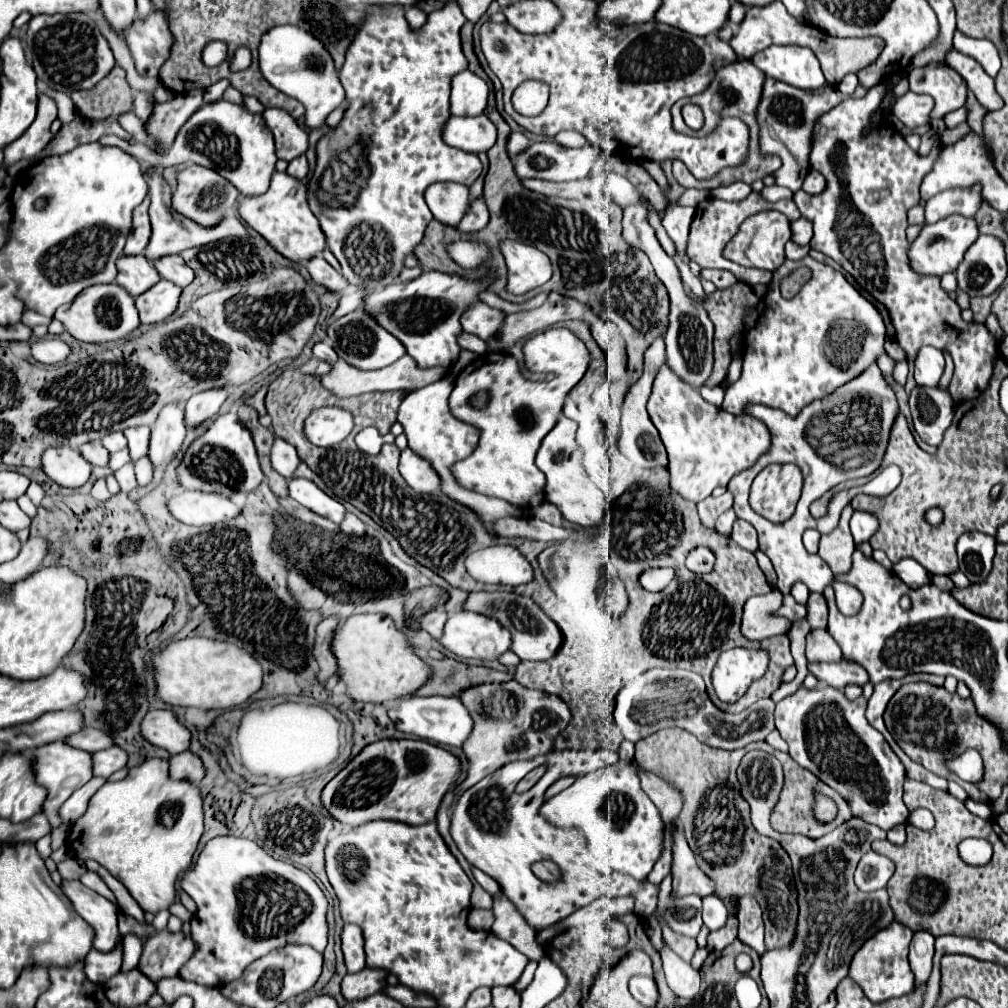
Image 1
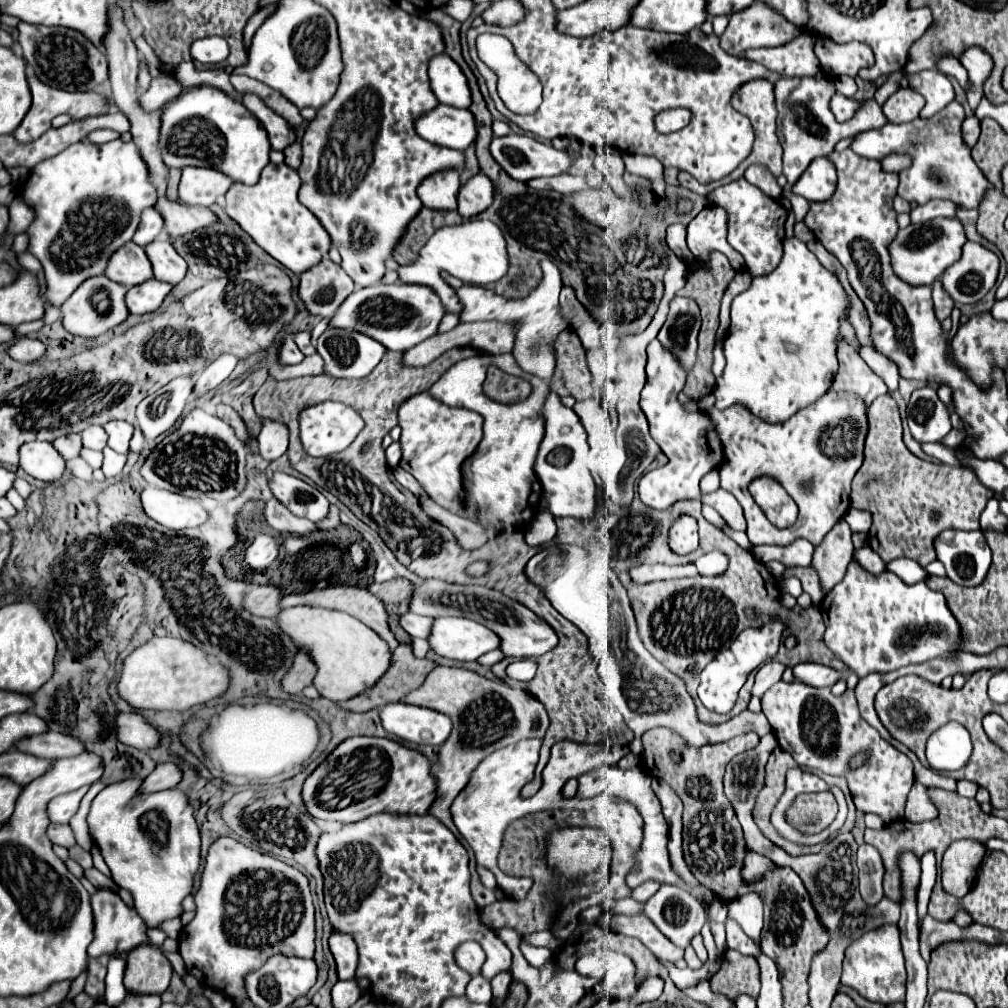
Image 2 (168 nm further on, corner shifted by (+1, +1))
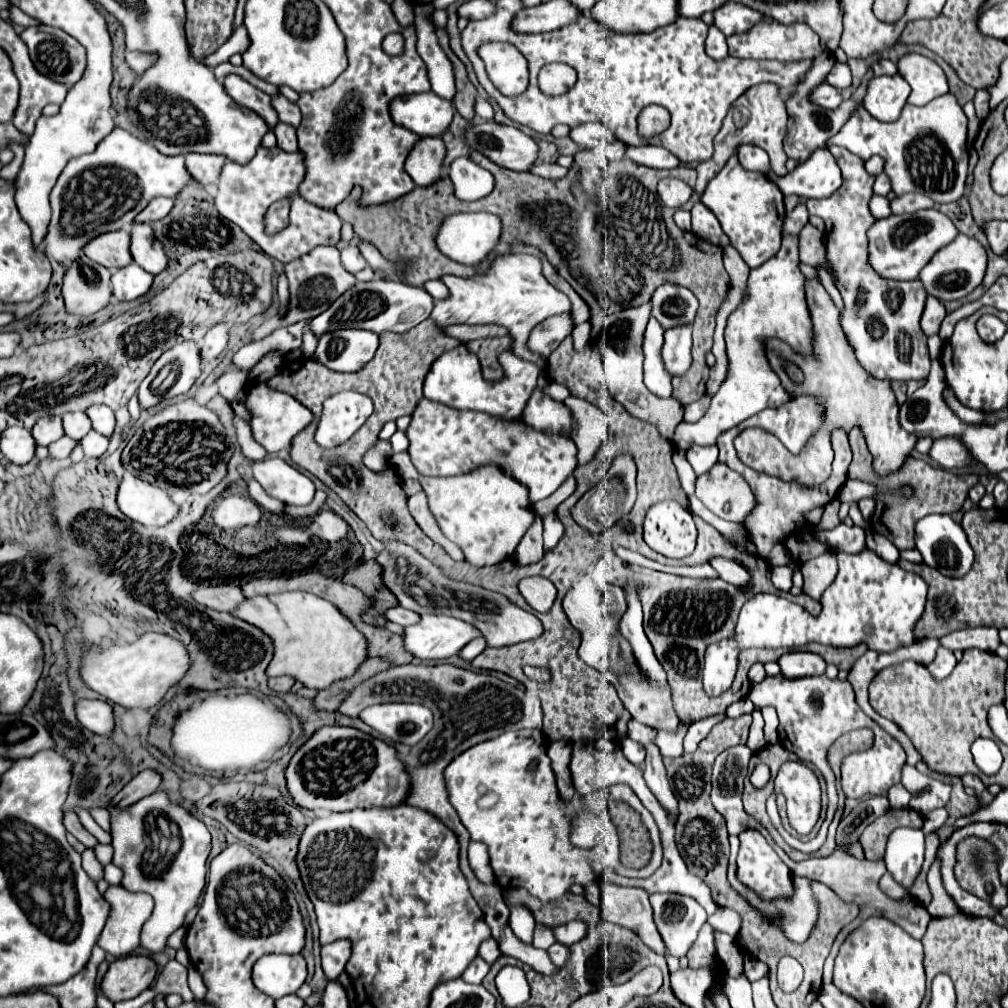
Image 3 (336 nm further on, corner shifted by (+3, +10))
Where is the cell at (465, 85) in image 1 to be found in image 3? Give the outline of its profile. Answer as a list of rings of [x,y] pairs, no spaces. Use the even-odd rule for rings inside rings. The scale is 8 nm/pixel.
[[[431,4],[415,6],[415,26],[417,26],[417,52],[427,66],[431,90],[441,98],[451,100],[457,94],[457,86],[453,80],[453,64],[437,42],[435,28],[427,20],[427,14],[433,12]]]

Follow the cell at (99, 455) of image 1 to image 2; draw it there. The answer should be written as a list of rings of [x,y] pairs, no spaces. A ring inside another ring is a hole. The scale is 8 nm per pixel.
[[[67,433],[63,437],[57,437],[53,441],[53,447],[59,455],[63,455],[63,459],[73,459],[81,451],[81,435],[79,433]]]

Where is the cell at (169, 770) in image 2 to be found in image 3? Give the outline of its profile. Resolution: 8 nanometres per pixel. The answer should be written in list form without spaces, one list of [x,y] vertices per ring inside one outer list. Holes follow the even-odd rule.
[[[143,770],[139,772],[115,798],[113,798],[113,804],[119,804],[119,806],[129,806],[137,800],[141,800],[143,796],[149,796],[151,792],[155,792],[161,784],[161,774],[157,770]]]

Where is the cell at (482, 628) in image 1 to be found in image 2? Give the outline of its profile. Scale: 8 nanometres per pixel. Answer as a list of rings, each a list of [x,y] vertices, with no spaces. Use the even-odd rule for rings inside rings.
[[[463,617],[435,619],[427,641],[439,657],[455,661],[477,661],[483,653],[497,649],[501,643],[491,629]]]

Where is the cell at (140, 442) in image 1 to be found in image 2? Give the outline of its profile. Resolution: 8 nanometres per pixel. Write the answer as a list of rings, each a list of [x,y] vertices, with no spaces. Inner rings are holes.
[[[109,421],[103,425],[103,429],[107,431],[109,439],[107,445],[117,451],[117,453],[127,453],[129,451],[129,439],[133,435],[133,425],[127,421]]]

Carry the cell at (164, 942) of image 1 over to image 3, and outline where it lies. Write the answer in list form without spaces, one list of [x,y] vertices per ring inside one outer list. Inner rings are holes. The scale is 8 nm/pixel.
[[[129,954],[117,958],[105,978],[103,978],[103,992],[111,1002],[135,998],[143,990],[147,990],[157,976],[157,962],[149,956]]]

